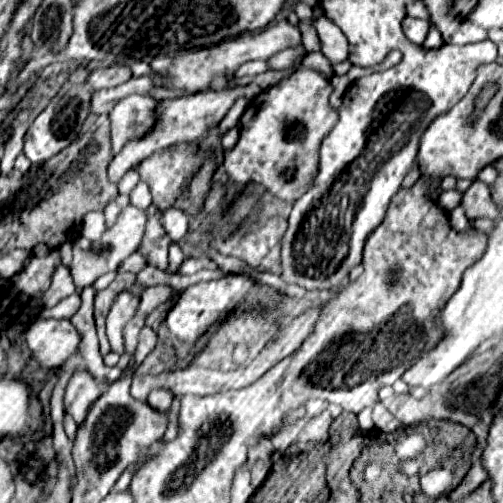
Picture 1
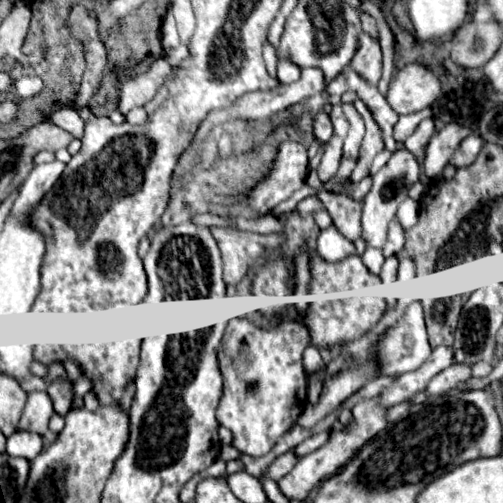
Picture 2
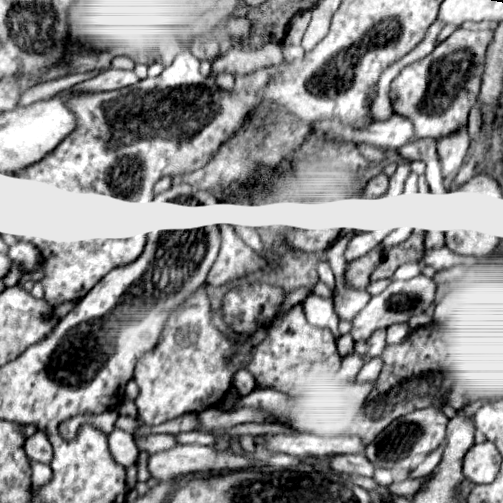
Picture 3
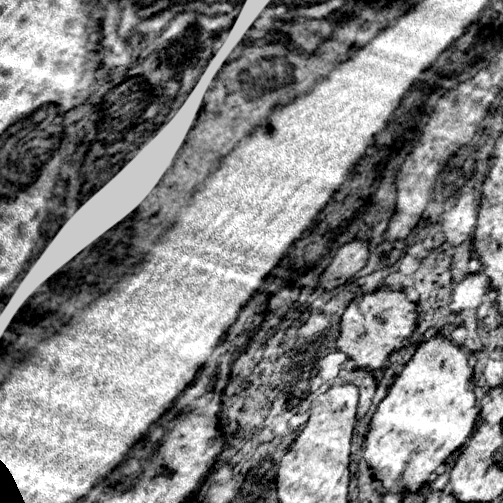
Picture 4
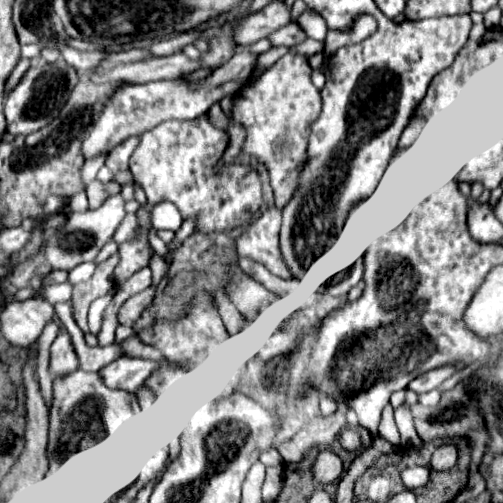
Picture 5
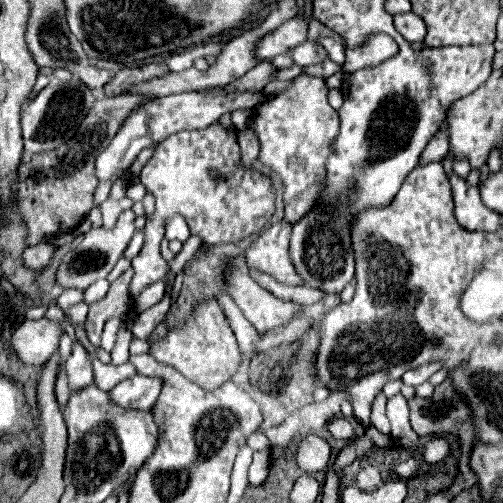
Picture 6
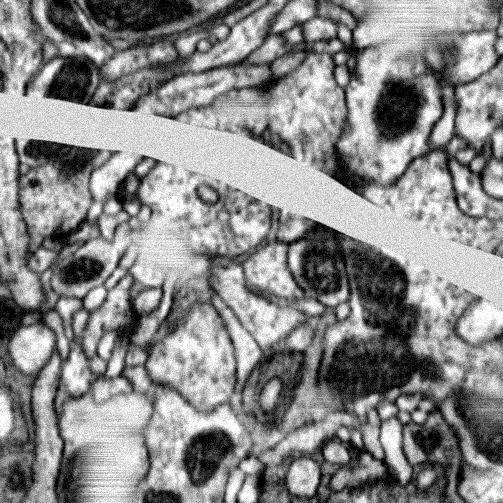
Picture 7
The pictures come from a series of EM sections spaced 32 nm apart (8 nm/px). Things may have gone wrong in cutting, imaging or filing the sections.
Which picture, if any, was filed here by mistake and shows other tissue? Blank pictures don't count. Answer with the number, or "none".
4

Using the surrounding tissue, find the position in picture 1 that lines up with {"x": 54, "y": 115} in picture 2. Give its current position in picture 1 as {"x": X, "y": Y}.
{"x": 395, "y": 429}

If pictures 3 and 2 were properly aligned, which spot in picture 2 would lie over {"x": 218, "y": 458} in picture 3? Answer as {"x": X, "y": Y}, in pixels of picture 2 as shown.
{"x": 336, "y": 452}

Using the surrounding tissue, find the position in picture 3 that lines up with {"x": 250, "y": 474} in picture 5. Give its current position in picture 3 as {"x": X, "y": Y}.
{"x": 317, "y": 41}

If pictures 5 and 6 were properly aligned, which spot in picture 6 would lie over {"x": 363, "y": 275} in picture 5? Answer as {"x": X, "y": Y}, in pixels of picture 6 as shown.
{"x": 357, "y": 268}

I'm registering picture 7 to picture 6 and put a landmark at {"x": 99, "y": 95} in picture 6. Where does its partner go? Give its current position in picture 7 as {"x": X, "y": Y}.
{"x": 106, "y": 73}

